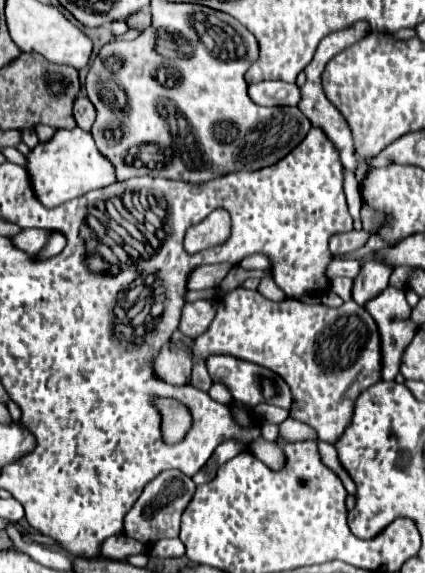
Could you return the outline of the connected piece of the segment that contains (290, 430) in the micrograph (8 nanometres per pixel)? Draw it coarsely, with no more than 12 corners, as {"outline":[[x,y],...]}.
{"outline":[[288,417],[278,437],[287,442],[316,439],[309,425]]}

